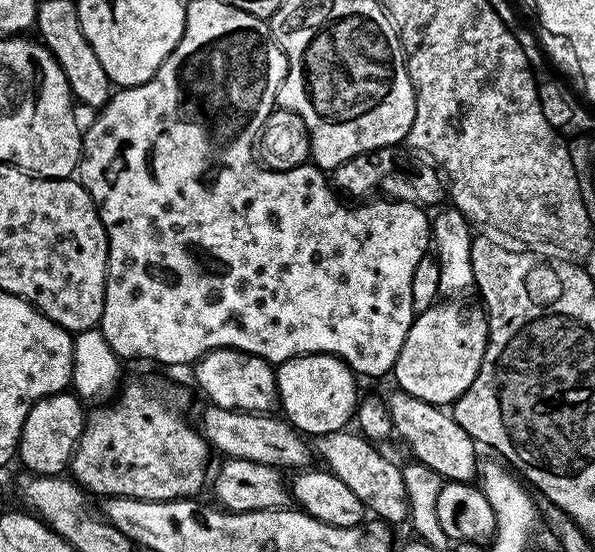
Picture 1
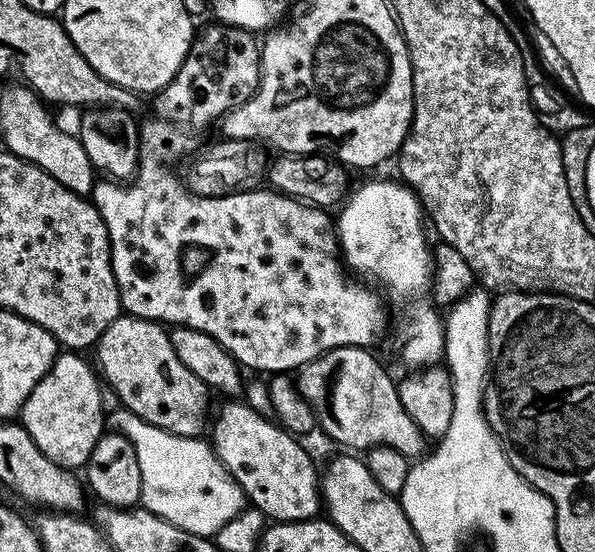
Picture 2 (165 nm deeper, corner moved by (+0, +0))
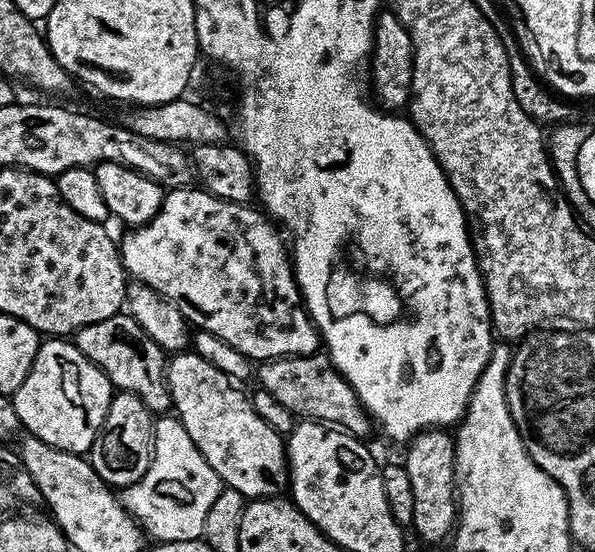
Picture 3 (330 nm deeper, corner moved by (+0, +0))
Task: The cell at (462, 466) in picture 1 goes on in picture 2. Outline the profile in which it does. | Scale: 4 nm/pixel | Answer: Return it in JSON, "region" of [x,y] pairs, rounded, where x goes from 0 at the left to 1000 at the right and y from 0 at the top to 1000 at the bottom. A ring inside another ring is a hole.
{"region":[[[556,630],[533,652],[523,652],[503,668],[496,683],[497,705],[504,708],[508,721],[514,721],[524,748],[531,752],[536,781],[545,781],[561,803],[580,804],[585,810],[580,813],[585,815],[617,815],[645,806],[672,817],[682,828],[704,828],[714,817],[716,792],[706,784],[703,772],[696,772],[696,757],[682,750],[672,726],[667,690],[652,683],[650,670],[625,643],[617,630]]]}

